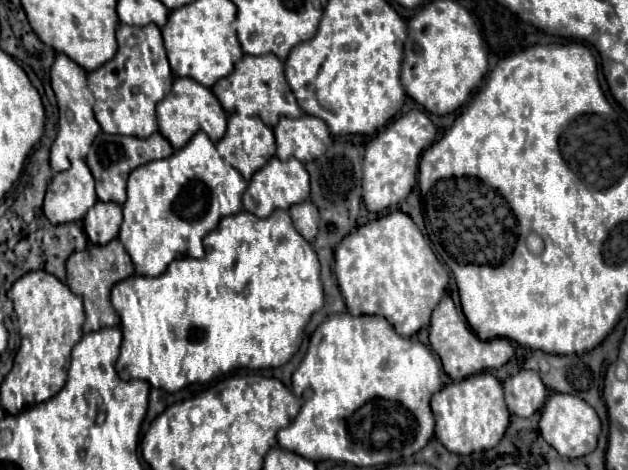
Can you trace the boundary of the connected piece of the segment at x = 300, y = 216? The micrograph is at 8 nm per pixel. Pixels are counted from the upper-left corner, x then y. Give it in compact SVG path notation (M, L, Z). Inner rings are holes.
M304 201L300 205L292 205L288 209L294 227L298 229L298 233L302 233L302 237L306 237L306 241L314 241L318 235L318 209L314 203Z

